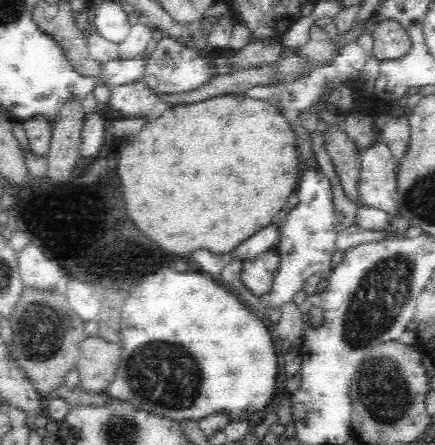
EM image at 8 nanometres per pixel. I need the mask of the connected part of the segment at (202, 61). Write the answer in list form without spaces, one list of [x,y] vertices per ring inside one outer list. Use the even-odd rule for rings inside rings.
[[[158,36],[155,50],[145,64],[142,79],[158,95],[177,95],[198,90],[215,75],[214,65],[201,51],[169,36]]]

